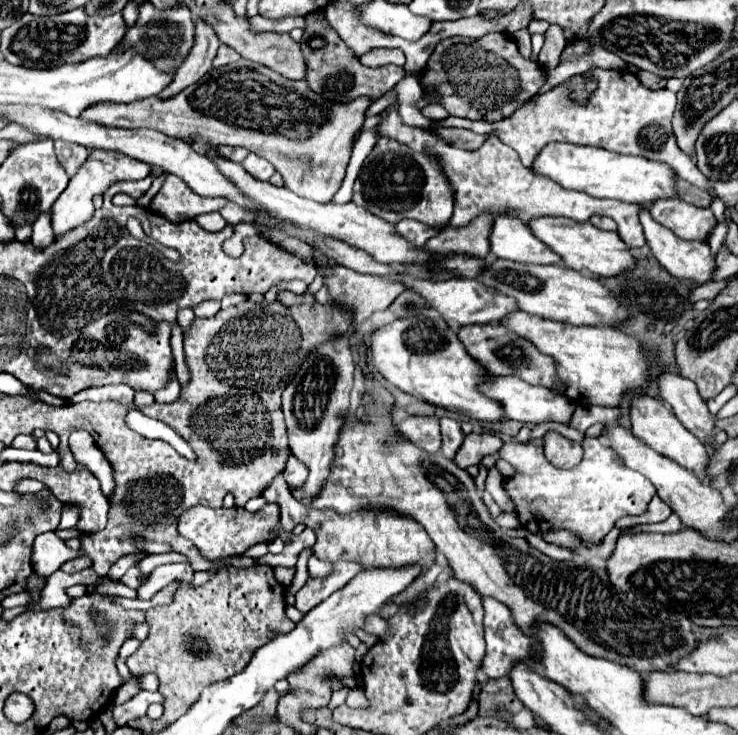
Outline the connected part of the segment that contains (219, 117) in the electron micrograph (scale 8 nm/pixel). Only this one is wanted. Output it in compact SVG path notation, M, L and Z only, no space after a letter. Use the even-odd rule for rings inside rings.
M240 59L226 67L208 71L198 83L184 89L182 93L178 93L172 99L162 101L158 97L152 97L152 99L136 101L136 103L98 103L96 107L86 109L84 115L80 115L80 117L88 119L88 121L102 123L102 125L110 125L110 127L156 129L164 135L188 141L188 145L200 153L206 153L208 149L214 149L220 145L244 147L244 149L272 161L276 171L282 175L284 187L288 187L288 191L292 191L300 197L312 199L312 201L330 203L344 181L346 167L348 167L348 161L352 155L352 145L364 125L368 107L370 107L370 101L364 97L354 99L350 103L328 101L328 99L320 97L318 93L314 93L306 81L290 81L290 79L284 79L278 73L270 71L264 65ZM300 157L308 157L310 163L298 161Z

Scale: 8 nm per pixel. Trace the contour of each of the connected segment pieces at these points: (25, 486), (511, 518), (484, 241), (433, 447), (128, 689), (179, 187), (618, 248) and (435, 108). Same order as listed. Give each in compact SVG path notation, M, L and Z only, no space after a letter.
M20 479L18 485L14 487L14 493L38 493L44 489L44 483L36 479Z
M500 513L496 517L496 523L502 527L502 529L518 529L520 527L520 521L516 519L514 513Z
M478 215L468 227L446 227L440 235L426 243L426 249L434 255L462 253L486 257L490 253L488 231L492 229L492 219L496 217L498 215Z
M410 415L404 421L400 421L396 427L404 437L408 437L412 443L420 445L428 453L436 453L440 449L440 423L438 423L438 417Z
M132 676L127 683L119 687L112 697L111 702L113 705L122 704L135 696L139 692L138 684L141 677L142 676Z
M166 175L160 191L150 203L150 211L162 215L164 219L178 223L184 219L194 219L204 211L218 211L228 201L220 197L202 197L196 195L180 177Z
M538 217L532 219L530 229L538 239L542 239L552 251L556 251L564 265L576 271L584 271L594 277L616 277L628 273L636 267L636 257L632 257L628 245L620 239L616 231L602 231L594 227L590 221L578 223L566 217Z
M428 105L422 109L422 115L428 117L428 119L436 119L436 121L442 121L448 117L448 111L442 107L442 105Z

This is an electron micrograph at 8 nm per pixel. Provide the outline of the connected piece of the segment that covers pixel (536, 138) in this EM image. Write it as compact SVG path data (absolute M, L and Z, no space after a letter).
M592 69L590 75L598 81L598 89L592 93L588 105L578 105L570 99L568 87L558 85L544 95L536 95L530 103L516 109L512 117L500 121L470 121L448 117L442 121L444 127L464 127L480 135L496 133L502 143L510 145L518 155L524 167L532 167L532 159L540 153L540 147L548 143L576 143L576 145L600 145L610 151L642 155L646 159L668 163L676 167L676 173L692 185L702 189L710 187L710 181L698 171L698 167L690 161L690 157L680 151L676 145L676 137L672 133L672 113L676 107L676 95L668 89L652 91L646 89L638 77L630 71L606 71Z

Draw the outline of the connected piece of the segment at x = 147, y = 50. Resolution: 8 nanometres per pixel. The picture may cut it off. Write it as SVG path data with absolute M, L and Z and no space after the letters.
M146 1L140 7L140 17L136 25L126 31L126 37L118 47L134 47L136 51L148 55L148 59L152 59L156 67L172 71L174 67L180 67L180 63L188 57L192 45L194 45L194 17L188 7L178 5L174 9L160 11L150 1Z

